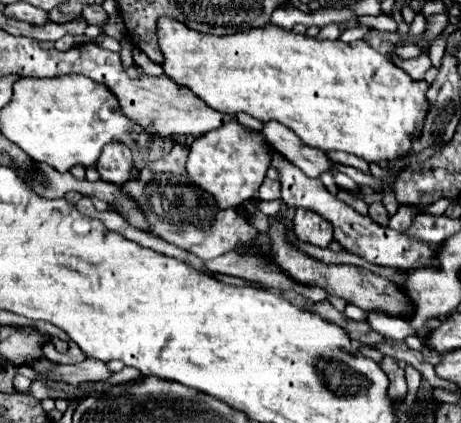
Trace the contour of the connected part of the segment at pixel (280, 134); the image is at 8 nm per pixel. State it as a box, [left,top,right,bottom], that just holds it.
[262,123,332,179]

